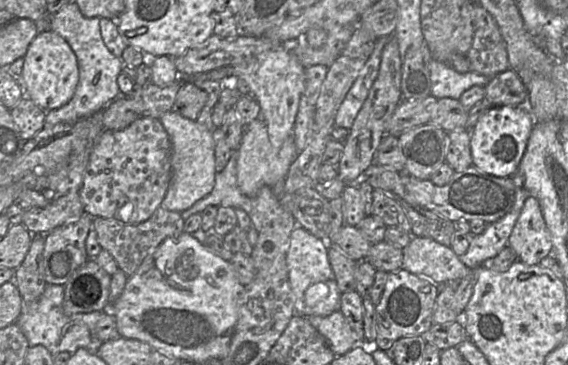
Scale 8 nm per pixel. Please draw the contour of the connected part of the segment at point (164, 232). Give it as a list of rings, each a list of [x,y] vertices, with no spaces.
[[[159,206],[153,215],[138,224],[126,224],[113,218],[95,217],[92,229],[97,233],[97,240],[103,250],[115,259],[118,269],[131,277],[143,260],[151,254],[166,238],[178,236],[183,232],[184,220],[176,211],[169,211]]]

